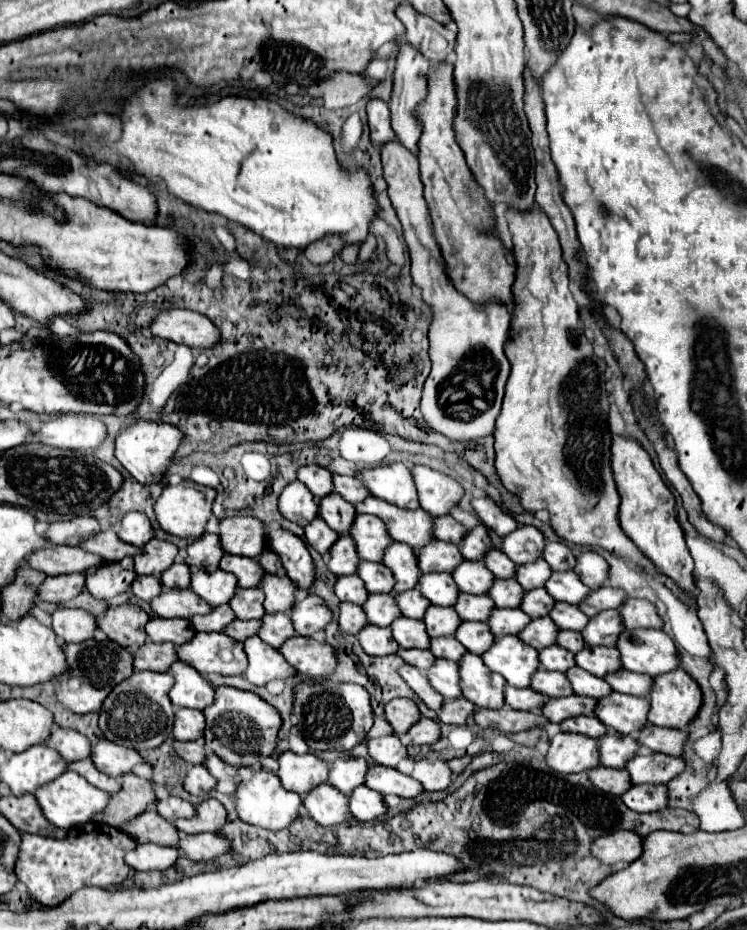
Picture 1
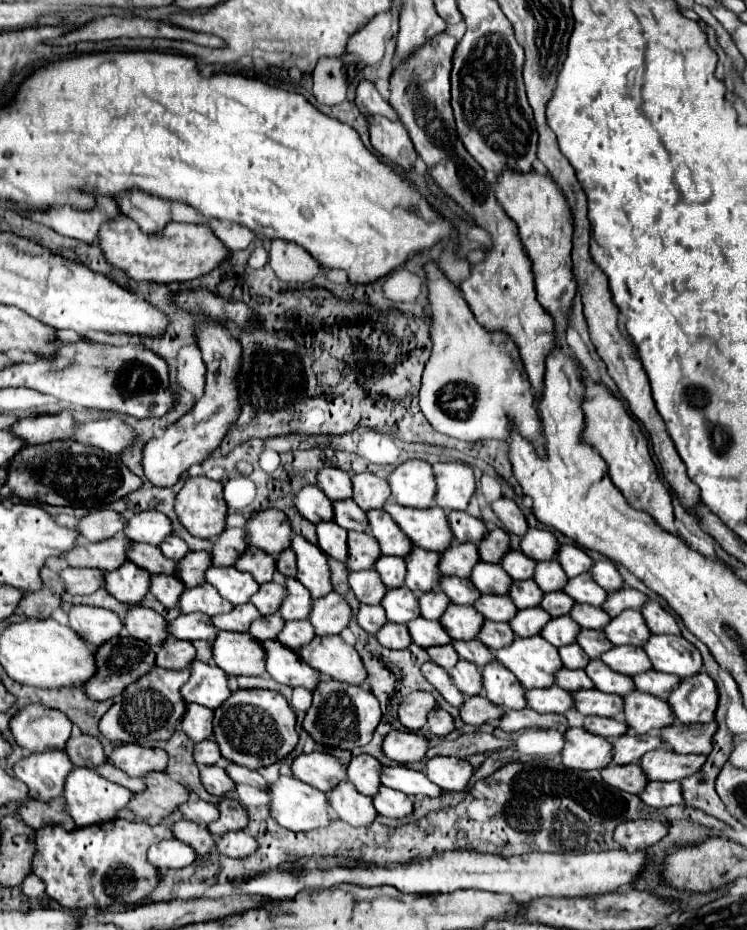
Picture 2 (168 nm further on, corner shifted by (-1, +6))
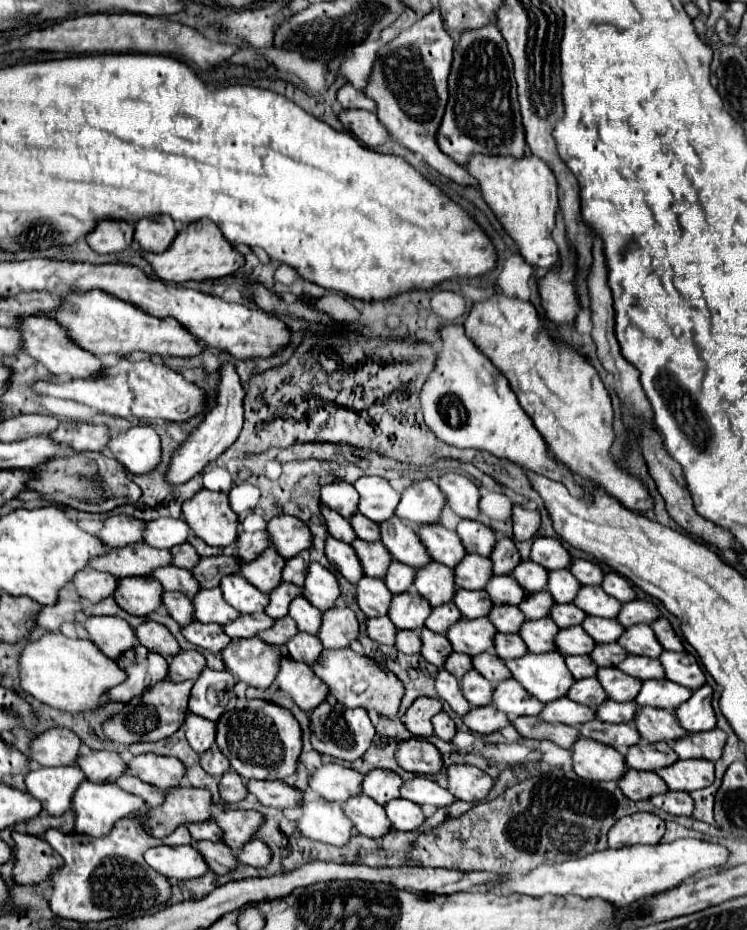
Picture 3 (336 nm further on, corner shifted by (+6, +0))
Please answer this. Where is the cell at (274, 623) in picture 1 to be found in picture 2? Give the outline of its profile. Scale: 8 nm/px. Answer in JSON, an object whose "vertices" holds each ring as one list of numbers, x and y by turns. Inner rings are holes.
{"vertices":[[293,620,293,622,285,622,277,640,291,650,299,650,299,646,311,642,313,636,315,636,313,626,307,620]]}

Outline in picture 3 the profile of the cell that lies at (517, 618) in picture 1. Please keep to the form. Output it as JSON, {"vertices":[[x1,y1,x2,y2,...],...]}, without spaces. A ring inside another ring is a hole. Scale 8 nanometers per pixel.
{"vertices":[[542,618,542,620,528,620,524,622,524,628,520,630,522,640,526,642,528,650,534,654,544,654,544,652,554,652,556,648,556,634,560,628,552,622,552,618]]}

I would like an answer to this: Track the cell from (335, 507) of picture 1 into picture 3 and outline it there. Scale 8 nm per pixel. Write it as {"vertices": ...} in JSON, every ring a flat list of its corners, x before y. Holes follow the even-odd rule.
{"vertices":[[356,512,352,518,350,518,352,526,354,526,354,532,358,538,366,540,366,542,378,542,380,540,380,528,376,522,368,520,366,516,362,516,360,512]]}

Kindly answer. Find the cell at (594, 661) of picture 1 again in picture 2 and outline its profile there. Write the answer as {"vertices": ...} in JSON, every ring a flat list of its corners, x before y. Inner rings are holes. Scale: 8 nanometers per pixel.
{"vertices":[[613,646,611,650,603,652,599,658,607,666,611,666,611,670,627,676,639,674,643,670,651,670,651,662,647,662,643,648,637,646]]}

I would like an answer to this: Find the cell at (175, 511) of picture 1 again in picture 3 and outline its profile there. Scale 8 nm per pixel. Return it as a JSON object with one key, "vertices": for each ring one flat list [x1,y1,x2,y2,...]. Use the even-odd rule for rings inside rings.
{"vertices":[[200,490,194,498,184,502,182,516,192,532,208,546,224,548,238,538,238,514,230,508,224,492]]}

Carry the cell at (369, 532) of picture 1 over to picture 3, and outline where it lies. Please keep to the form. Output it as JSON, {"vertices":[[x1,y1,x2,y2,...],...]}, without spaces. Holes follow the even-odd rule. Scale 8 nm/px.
{"vertices":[[394,516,380,524,382,544,390,550,392,558,404,562,412,568,422,568,432,562,432,556,424,548,422,540,416,536,414,526,404,522,402,518]]}

